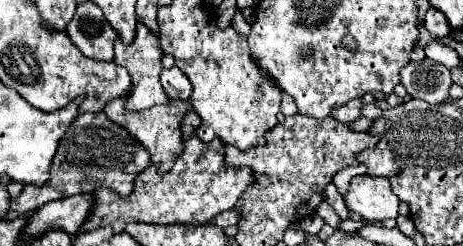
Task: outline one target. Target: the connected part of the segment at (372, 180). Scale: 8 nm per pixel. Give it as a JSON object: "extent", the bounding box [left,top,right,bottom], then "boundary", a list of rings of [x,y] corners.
{"extent":[345,175,401,221],"boundary":[[[359,175],[351,181],[345,203],[353,213],[359,213],[367,221],[383,221],[397,219],[401,201],[391,191],[387,179]]]}

